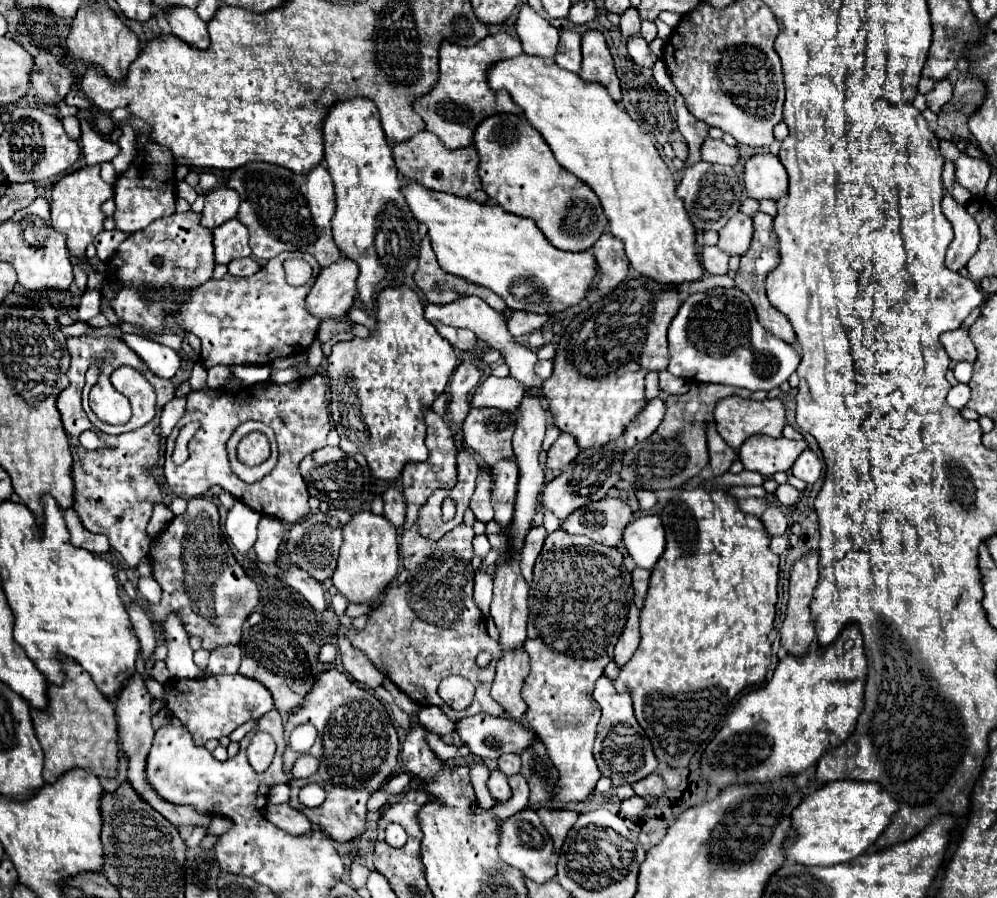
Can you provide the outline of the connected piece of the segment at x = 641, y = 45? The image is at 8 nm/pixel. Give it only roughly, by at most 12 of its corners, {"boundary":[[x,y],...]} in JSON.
{"boundary":[[640,36],[628,40],[628,54],[636,64],[652,68],[658,56]]}

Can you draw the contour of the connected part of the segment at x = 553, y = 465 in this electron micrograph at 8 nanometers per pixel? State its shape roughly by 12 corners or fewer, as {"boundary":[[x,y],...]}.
{"boundary":[[562,434],[548,450],[546,468],[562,470],[578,456],[576,440]]}

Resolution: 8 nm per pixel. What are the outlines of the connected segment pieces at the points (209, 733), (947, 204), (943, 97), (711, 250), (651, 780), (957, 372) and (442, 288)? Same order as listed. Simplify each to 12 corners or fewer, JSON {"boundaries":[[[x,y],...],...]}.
{"boundaries":[[[240,674],[166,684],[170,712],[198,746],[274,708]],[[948,194],[942,212],[954,240],[946,266],[960,272],[978,250],[978,224]],[[948,80],[936,82],[926,94],[928,108],[938,114],[952,98]],[[716,246],[700,252],[708,274],[728,272],[728,254]],[[658,774],[632,784],[646,800],[660,798],[666,790]],[[958,362],[954,376],[958,382],[968,384],[972,378],[972,364]],[[422,256],[414,282],[430,304],[476,294],[496,312],[506,310],[492,290],[444,272]]]}

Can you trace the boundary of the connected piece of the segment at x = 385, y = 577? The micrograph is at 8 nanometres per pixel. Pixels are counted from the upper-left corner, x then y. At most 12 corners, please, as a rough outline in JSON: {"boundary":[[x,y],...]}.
{"boundary":[[358,512],[332,576],[352,604],[376,608],[398,576],[396,528]]}

